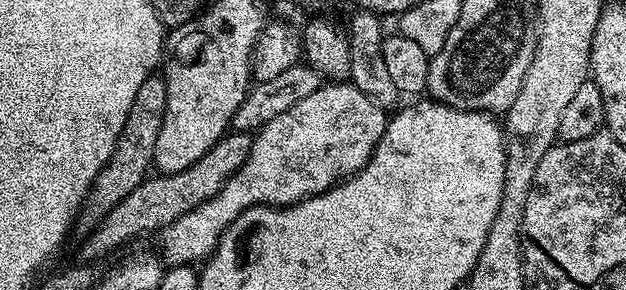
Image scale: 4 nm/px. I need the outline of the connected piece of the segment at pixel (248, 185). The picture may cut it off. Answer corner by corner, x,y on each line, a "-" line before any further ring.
350,82
324,83
317,90
313,90
313,94
309,94
309,98
301,98
301,102
297,102
297,106
289,106
289,110
285,110
285,114
277,114
277,118
273,118
254,133
249,158
245,158
241,170
237,170
237,174
233,174
233,178
229,178
229,182
225,182
225,186
221,186
221,190
217,190
217,194
213,194
213,198
201,202
201,206
197,206
185,214
181,214
179,218
162,229
162,259
171,266
194,265
195,260
206,261
211,251
217,246
219,235
246,208
252,208
258,204
272,206
297,204
300,200
306,200
309,196
324,192
331,185
338,184
340,180
352,176
354,172
360,172
375,153
375,147
385,130
388,119
389,116
385,109
379,104
375,104
373,98
361,94
361,90
357,90
354,84

